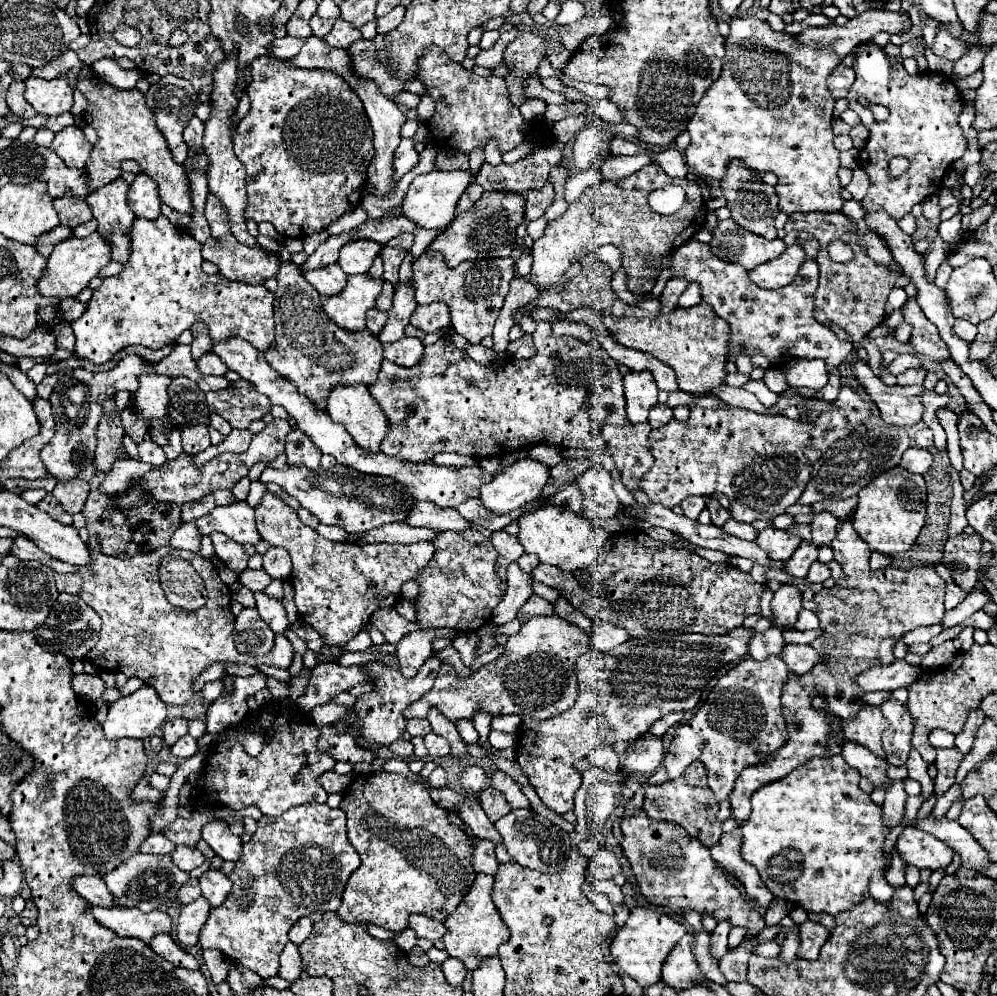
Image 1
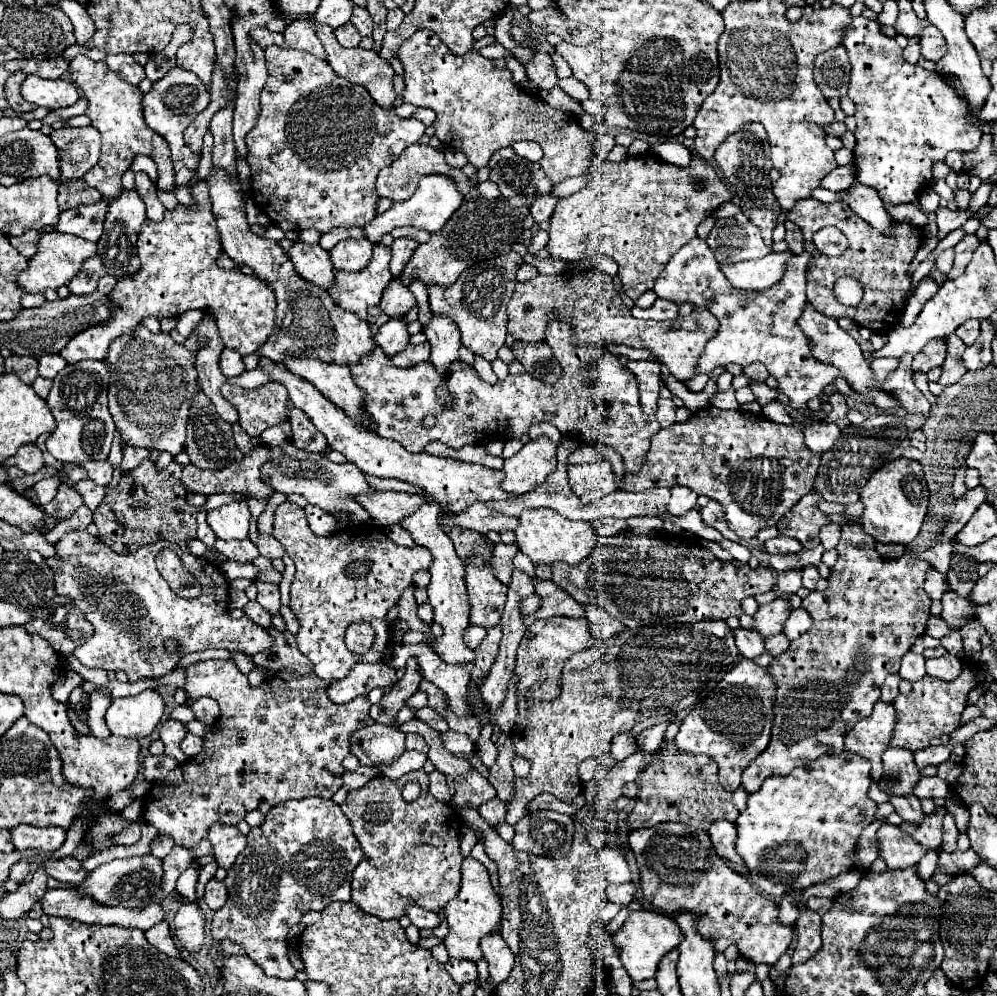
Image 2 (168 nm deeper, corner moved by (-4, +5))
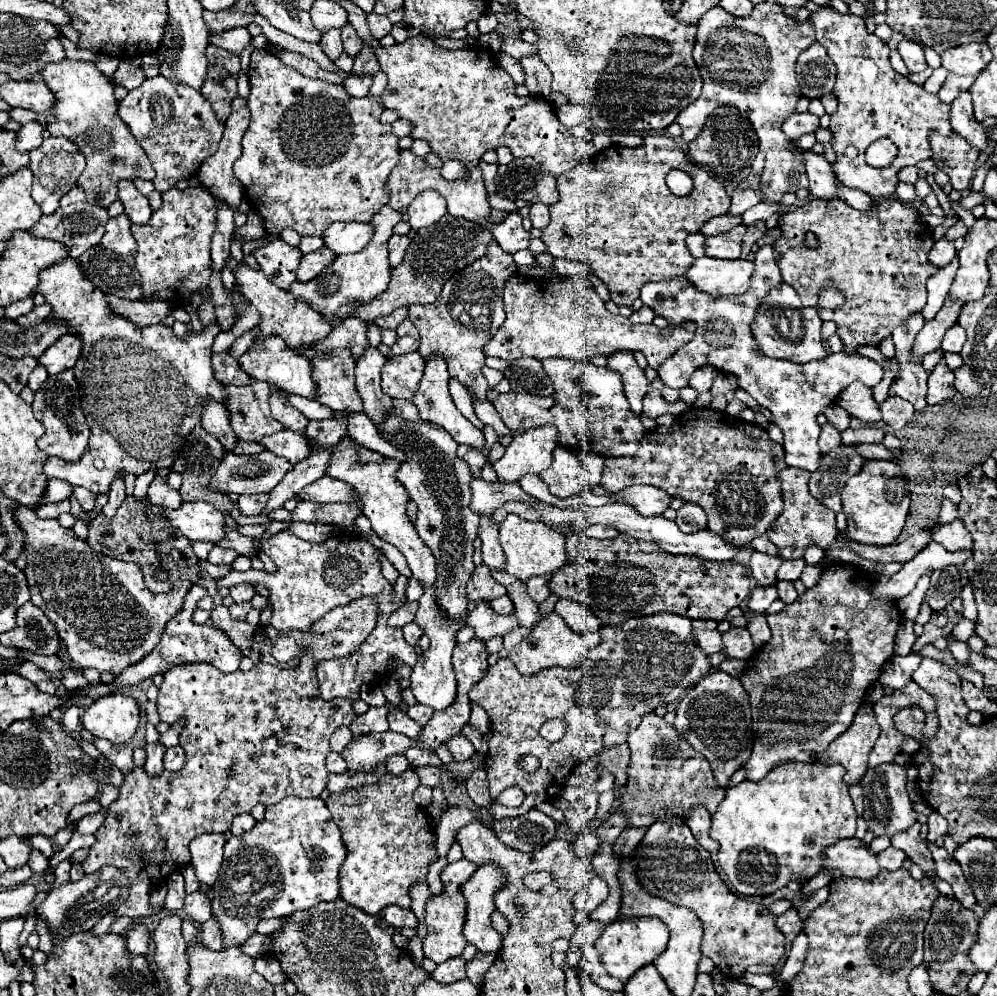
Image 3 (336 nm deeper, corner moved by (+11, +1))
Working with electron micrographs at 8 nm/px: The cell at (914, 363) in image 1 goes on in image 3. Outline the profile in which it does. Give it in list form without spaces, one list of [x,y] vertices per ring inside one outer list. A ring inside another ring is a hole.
[[[852,383],[848,385],[836,399],[836,403],[846,409],[850,415],[862,419],[862,421],[880,421],[882,413],[872,397],[872,389],[864,387],[864,383]]]

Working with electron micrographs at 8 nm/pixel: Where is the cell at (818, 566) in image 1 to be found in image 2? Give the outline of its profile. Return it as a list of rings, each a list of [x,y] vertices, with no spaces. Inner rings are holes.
[[[805,567],[803,569],[803,587],[807,587],[807,589],[815,589],[815,585],[817,585],[817,581],[819,581],[819,571],[817,571],[817,567]]]

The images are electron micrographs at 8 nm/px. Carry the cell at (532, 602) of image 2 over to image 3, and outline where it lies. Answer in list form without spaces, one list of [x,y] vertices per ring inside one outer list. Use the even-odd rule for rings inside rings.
[[[508,595],[490,601],[490,607],[492,607],[496,613],[500,613],[500,615],[510,615],[510,613],[514,613],[514,605],[512,605],[512,601],[510,601]]]

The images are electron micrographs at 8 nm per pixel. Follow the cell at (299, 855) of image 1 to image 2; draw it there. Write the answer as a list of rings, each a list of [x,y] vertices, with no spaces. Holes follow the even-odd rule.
[[[305,797],[305,799],[289,799],[275,805],[265,823],[259,829],[251,829],[247,833],[247,847],[239,853],[233,867],[227,871],[227,903],[215,911],[211,923],[213,939],[231,939],[241,945],[245,953],[271,977],[291,979],[295,977],[295,969],[287,957],[287,933],[307,911],[323,911],[333,901],[349,901],[351,899],[351,873],[363,859],[363,851],[359,841],[353,835],[349,819],[343,815],[341,807],[331,799]]]

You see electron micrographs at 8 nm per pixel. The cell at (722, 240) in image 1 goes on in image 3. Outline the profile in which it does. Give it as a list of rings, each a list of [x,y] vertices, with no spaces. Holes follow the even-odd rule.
[[[736,227],[732,231],[706,237],[706,255],[716,259],[738,259],[742,251],[744,229]]]

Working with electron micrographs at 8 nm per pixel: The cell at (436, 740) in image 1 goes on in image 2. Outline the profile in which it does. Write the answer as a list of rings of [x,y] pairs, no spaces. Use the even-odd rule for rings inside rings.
[[[447,731],[441,735],[443,745],[449,753],[453,755],[469,755],[475,753],[475,743],[465,735],[465,733],[457,733],[457,731]]]

